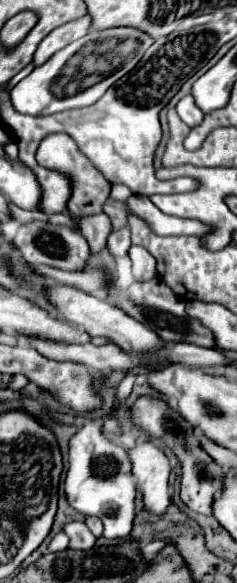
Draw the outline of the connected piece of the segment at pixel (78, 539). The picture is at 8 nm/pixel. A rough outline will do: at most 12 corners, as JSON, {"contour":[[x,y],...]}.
{"contour":[[84,521],[64,527],[70,549],[92,549],[96,537]]}

